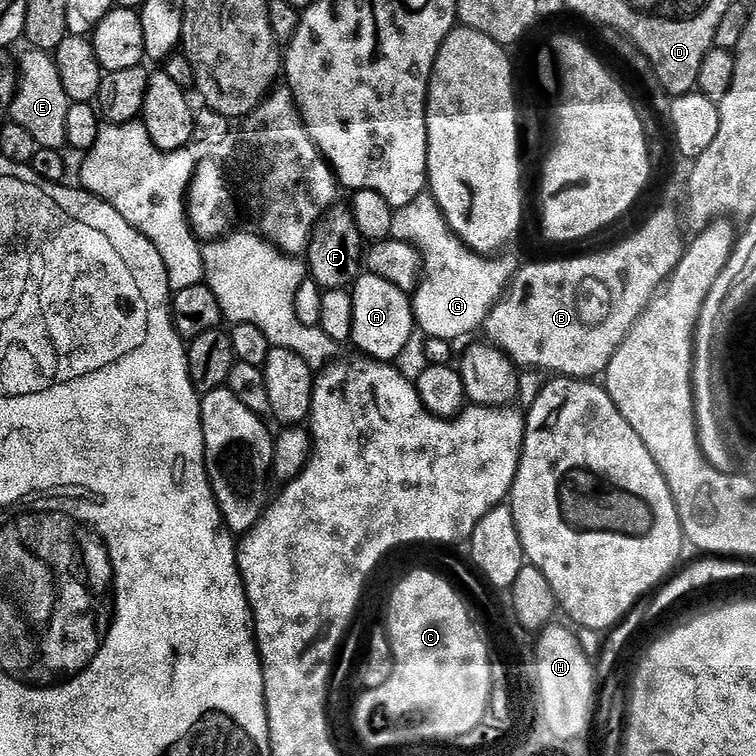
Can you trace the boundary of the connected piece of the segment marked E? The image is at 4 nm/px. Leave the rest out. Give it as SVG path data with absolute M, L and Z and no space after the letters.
M28 50L18 60L18 87L12 103L11 119L26 126L34 134L34 142L41 148L63 149L68 143L66 114L70 101L66 90L62 90L62 74L58 74L55 59L47 52Z

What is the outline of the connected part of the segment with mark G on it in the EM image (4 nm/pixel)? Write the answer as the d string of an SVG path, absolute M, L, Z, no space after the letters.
M425 194L414 198L404 208L395 209L392 217L391 239L404 240L412 245L420 253L422 261L422 273L424 277L420 280L420 289L412 300L412 311L416 313L416 326L425 337L446 339L451 342L458 341L459 336L468 336L475 328L479 329L484 321L488 319L492 309L500 303L510 284L510 272L508 276L508 264L504 260L487 260L487 255L473 251L468 245L460 241L459 236L453 232L444 217L435 197Z

